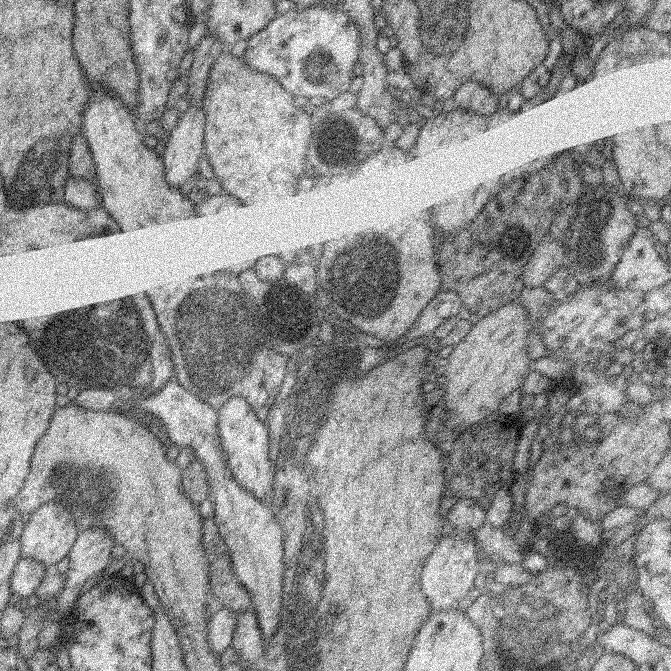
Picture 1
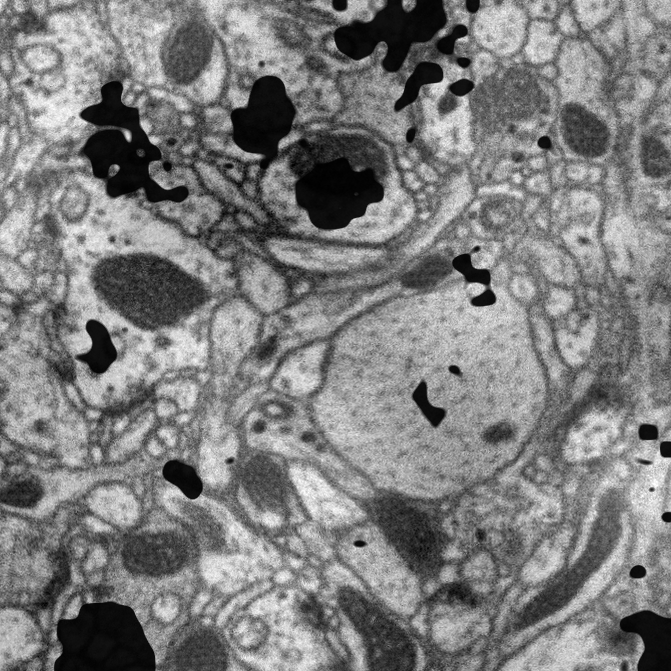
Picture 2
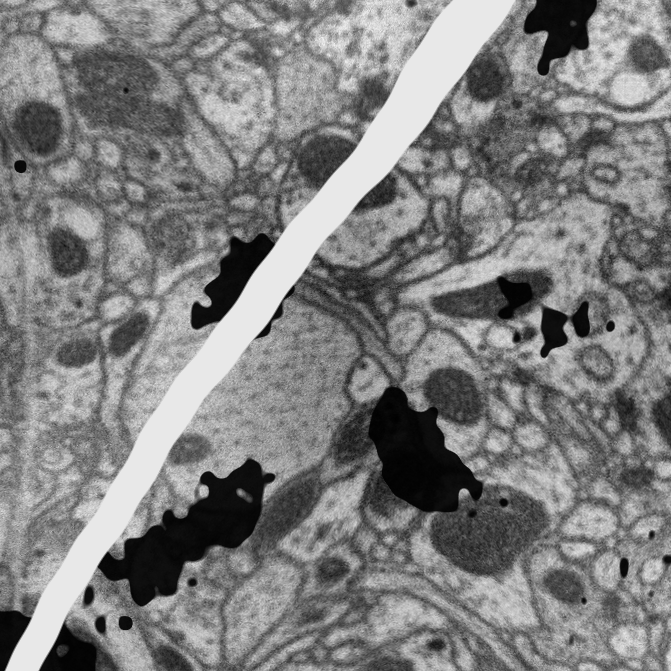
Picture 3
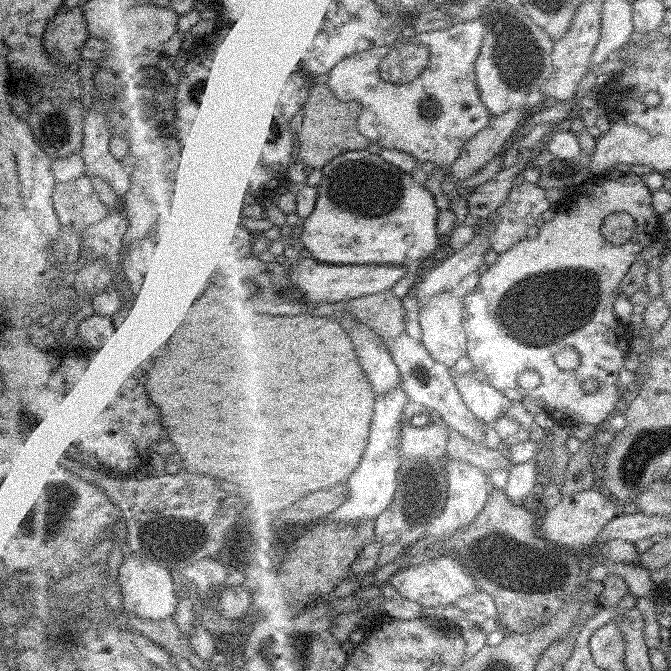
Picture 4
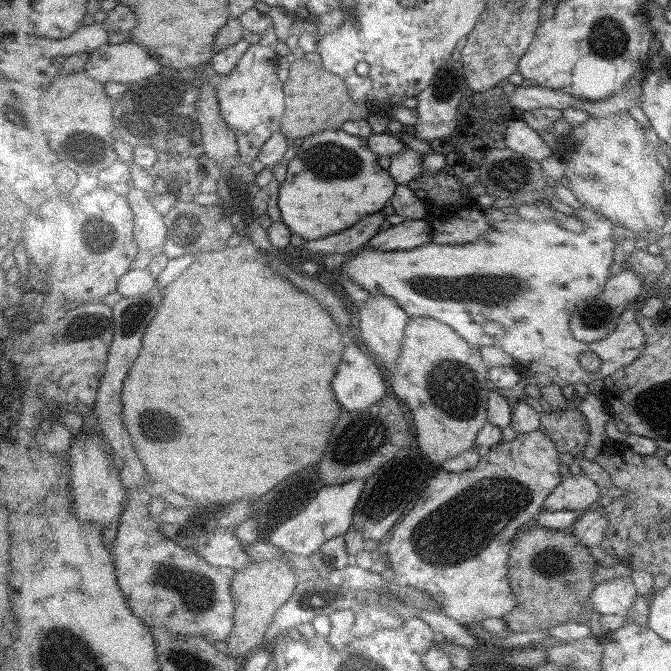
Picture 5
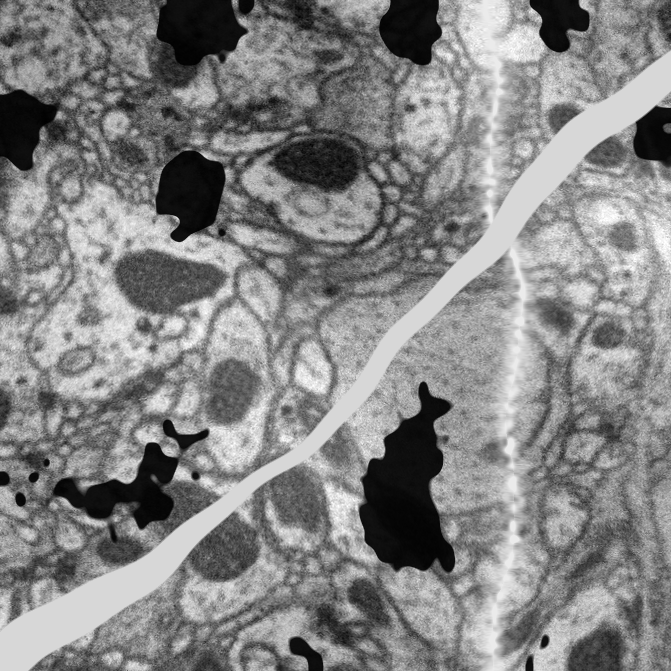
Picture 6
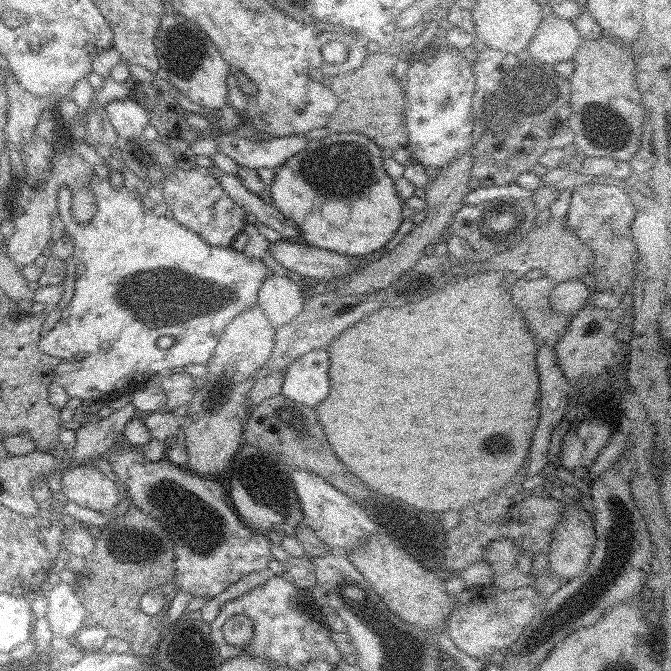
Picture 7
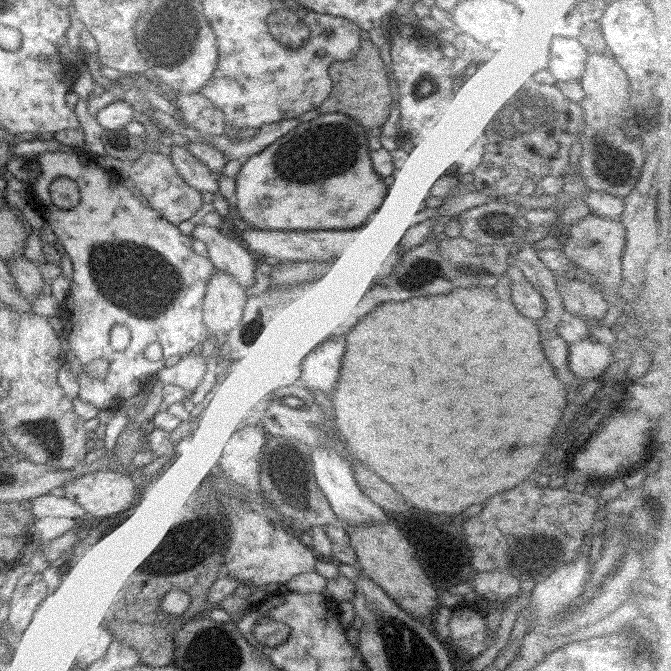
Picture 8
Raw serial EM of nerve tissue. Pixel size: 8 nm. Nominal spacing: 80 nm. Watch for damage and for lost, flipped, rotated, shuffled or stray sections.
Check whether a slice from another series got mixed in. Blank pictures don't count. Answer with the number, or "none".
1

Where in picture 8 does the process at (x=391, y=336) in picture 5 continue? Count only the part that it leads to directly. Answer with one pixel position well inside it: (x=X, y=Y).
(x=228, y=255)

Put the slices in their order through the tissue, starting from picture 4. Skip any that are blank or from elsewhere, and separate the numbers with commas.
4, 8, 2, 7, 6, 3, 5

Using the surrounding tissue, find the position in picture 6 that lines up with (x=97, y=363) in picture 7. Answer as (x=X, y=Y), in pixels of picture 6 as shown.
(x=95, y=367)

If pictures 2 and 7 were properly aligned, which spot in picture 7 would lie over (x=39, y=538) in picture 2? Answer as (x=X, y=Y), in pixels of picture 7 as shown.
(x=14, y=523)

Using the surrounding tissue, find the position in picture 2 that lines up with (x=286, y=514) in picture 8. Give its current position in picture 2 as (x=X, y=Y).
(x=260, y=518)

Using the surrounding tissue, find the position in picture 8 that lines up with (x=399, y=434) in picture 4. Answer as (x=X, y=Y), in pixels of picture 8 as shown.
(x=305, y=413)

